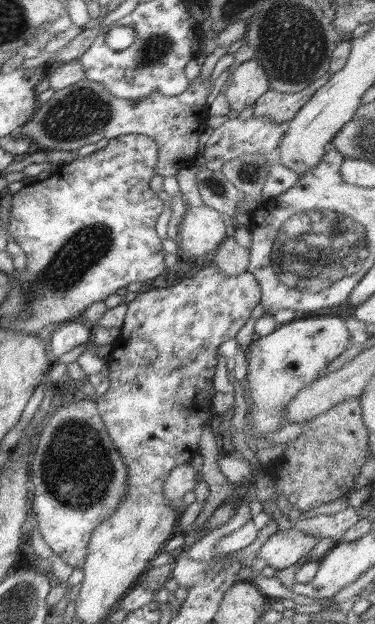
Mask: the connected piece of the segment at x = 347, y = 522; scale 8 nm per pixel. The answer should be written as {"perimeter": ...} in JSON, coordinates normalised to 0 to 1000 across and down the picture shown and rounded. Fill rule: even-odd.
{"perimeter":[[[928,811],[891,825],[848,824],[837,830],[803,830],[784,837],[779,846],[808,856],[848,861],[848,865],[880,861],[891,875],[912,865],[912,857],[933,848],[933,843],[957,833],[952,816]]]}

